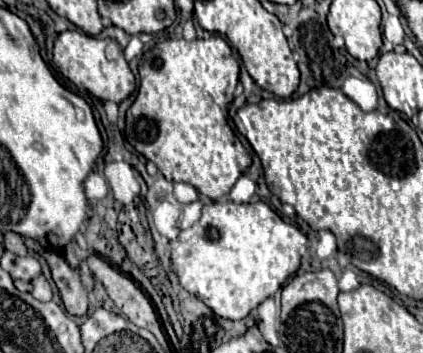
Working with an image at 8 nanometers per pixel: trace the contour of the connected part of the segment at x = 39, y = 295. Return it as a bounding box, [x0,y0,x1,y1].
[31,274,51,302]

